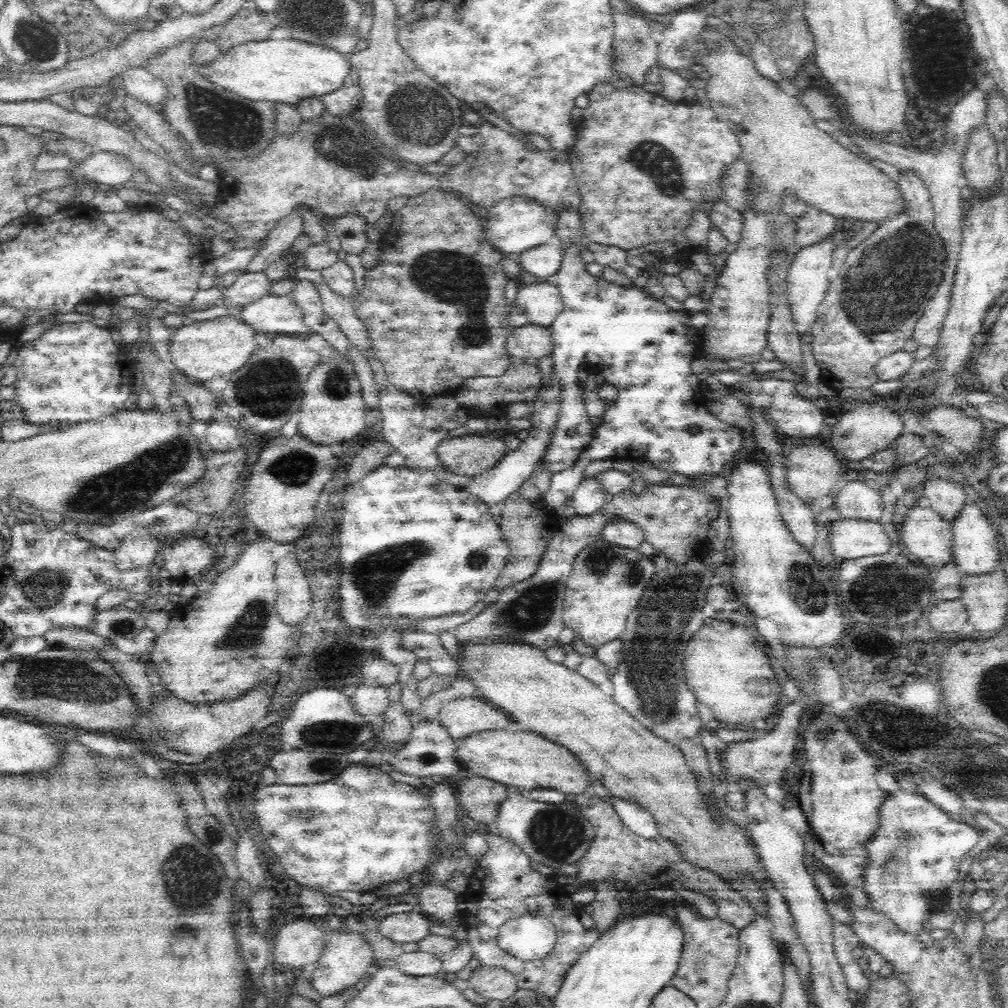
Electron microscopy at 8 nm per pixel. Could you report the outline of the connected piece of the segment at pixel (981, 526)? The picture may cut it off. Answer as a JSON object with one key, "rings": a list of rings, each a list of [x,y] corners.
{"rings":[[[968,498],[962,512],[952,522],[953,528],[953,563],[962,576],[990,574],[1004,567],[1004,556],[998,550],[998,533],[995,524],[985,515],[974,500]]]}

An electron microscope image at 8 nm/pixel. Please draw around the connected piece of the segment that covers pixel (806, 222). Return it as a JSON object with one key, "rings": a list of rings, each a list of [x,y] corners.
{"rings":[[[808,206],[806,214],[795,222],[795,247],[797,250],[812,246],[812,244],[818,244],[824,238],[831,236],[836,231],[834,228],[840,226],[834,220],[836,220],[835,216]]]}

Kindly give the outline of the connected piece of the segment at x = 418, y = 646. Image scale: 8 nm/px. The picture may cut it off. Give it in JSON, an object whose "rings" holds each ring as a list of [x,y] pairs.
{"rings":[[[404,631],[399,642],[411,650],[418,659],[426,661],[432,672],[440,676],[455,676],[459,668],[457,661],[441,645],[440,634]]]}

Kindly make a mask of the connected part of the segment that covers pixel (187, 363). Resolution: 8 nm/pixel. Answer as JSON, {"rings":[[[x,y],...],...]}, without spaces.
{"rings":[[[229,315],[204,322],[183,320],[183,325],[180,328],[170,328],[170,334],[170,355],[172,356],[172,360],[168,363],[169,366],[178,369],[195,382],[206,382],[207,380],[216,378],[216,376],[226,376],[226,374],[238,372],[259,348],[256,341],[256,332],[244,321],[239,318],[230,317]]]}

